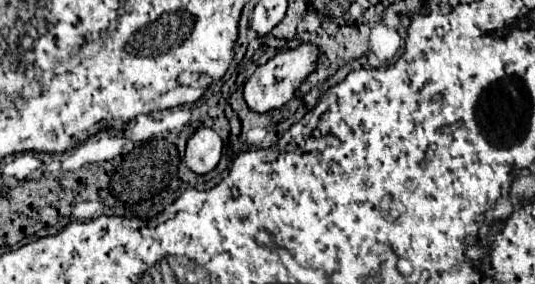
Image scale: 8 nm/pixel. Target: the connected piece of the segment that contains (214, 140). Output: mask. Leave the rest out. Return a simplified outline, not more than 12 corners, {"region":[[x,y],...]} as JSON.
{"region":[[213,129],[187,141],[185,163],[193,173],[213,171],[223,141]]}

